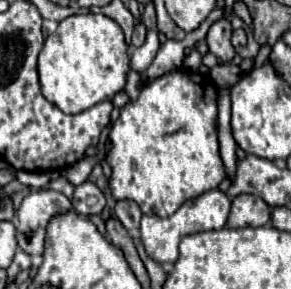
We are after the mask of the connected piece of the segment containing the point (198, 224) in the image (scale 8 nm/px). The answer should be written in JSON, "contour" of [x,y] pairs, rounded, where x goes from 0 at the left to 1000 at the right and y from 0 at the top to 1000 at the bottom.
{"contour":[[[718,657],[691,671],[670,692],[643,692],[595,747],[581,754],[546,754],[546,747],[491,747],[485,761],[485,830],[505,865],[505,879],[540,900],[546,913],[560,907],[601,907],[615,893],[615,837],[629,817],[704,803],[704,796],[753,796],[773,782],[780,747],[794,727],[794,699],[773,664],[759,657]]]}

